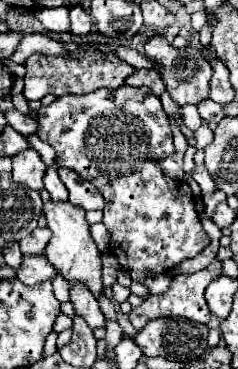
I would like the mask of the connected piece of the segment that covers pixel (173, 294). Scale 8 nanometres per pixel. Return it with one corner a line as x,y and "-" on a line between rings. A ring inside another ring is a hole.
214,259
206,269
192,273
192,275
176,275
170,283
170,287
162,293
162,295
148,295
144,299
144,303
140,307
134,307
130,311
130,321
134,325
134,329
142,329
148,321
158,319
158,317
186,317
190,321
198,321
198,323
208,323
210,321
210,309
206,305
204,299
204,291
210,285
210,281
214,281
216,277
222,275
222,263
218,259

